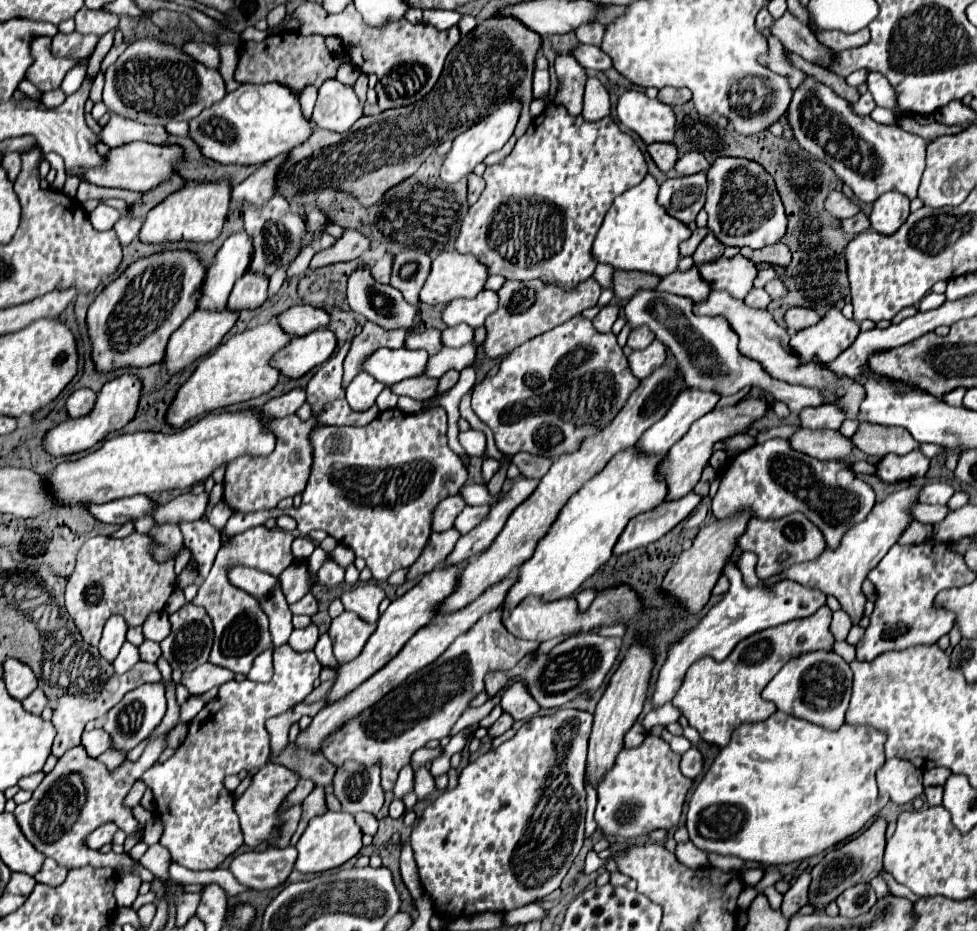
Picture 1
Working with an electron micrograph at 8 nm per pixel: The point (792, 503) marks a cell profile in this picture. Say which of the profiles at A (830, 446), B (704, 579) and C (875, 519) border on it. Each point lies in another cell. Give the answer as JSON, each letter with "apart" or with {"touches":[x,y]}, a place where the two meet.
{"A":{"touches":[812,455]},"B":{"touches":[736,514]},"C":{"touches":[850,528]}}

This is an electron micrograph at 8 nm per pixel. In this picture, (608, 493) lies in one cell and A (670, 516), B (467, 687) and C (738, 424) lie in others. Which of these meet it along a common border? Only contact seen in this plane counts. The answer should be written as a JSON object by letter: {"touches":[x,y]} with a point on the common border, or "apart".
{"A":{"touches":[631,519]},"B":{"touches":[500,614]},"C":{"touches":[659,479]}}

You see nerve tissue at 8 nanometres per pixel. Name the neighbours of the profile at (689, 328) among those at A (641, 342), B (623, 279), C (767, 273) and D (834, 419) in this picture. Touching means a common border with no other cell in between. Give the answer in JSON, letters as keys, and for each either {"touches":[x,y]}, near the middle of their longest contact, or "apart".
{"A":{"touches":[648,327]},"B":{"touches":[638,290]},"C":"apart","D":{"touches":[812,406]}}

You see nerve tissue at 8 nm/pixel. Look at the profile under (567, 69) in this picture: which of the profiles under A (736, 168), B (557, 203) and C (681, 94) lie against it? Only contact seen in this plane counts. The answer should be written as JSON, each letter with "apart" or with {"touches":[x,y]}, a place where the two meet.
{"A":"apart","B":{"touches":[566,109]},"C":"apart"}

